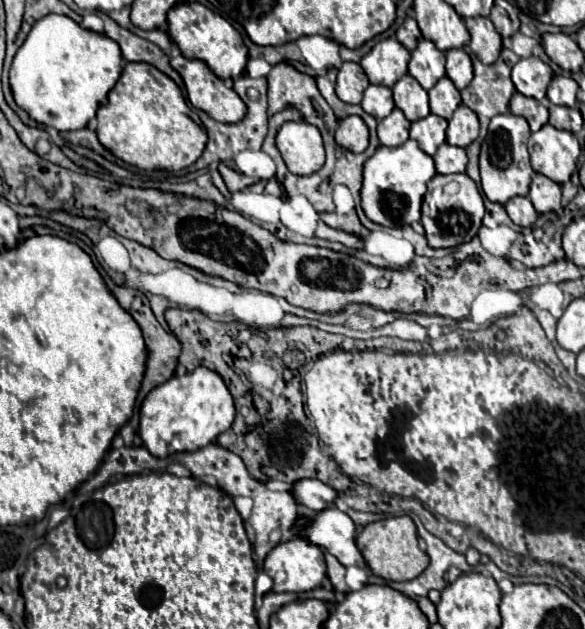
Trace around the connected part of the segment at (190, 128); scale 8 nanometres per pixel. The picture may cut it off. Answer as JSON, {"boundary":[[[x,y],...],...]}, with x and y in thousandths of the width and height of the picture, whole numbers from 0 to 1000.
{"boundary":[[[219,99],[185,146],[185,162],[164,178],[171,229],[198,251],[243,270],[311,270],[332,261],[352,235],[352,207],[318,165],[304,134],[250,99]]]}

